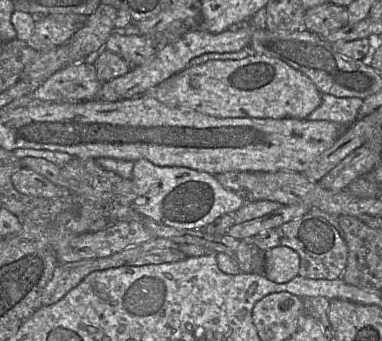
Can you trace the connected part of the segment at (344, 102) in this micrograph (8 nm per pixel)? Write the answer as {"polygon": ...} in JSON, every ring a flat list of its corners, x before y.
{"polygon":[[331,94,321,95,321,104,308,115,308,120,330,121,343,130,350,127,357,119,363,100,353,97,336,97]]}

